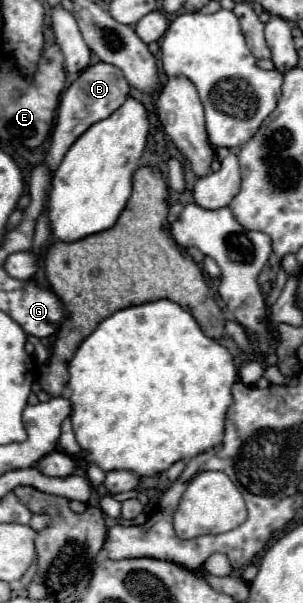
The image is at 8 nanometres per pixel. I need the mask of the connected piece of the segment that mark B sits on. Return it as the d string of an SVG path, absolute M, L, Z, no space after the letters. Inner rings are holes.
M97 62L93 66L89 66L87 70L81 72L81 76L65 90L65 94L61 96L59 102L59 110L57 110L57 130L53 130L53 140L51 140L51 150L45 158L45 162L49 164L51 172L57 170L57 166L61 164L61 158L65 156L65 152L69 150L69 146L95 122L109 118L129 96L129 82L125 80L125 76L121 74L119 68L107 64L107 62Z

